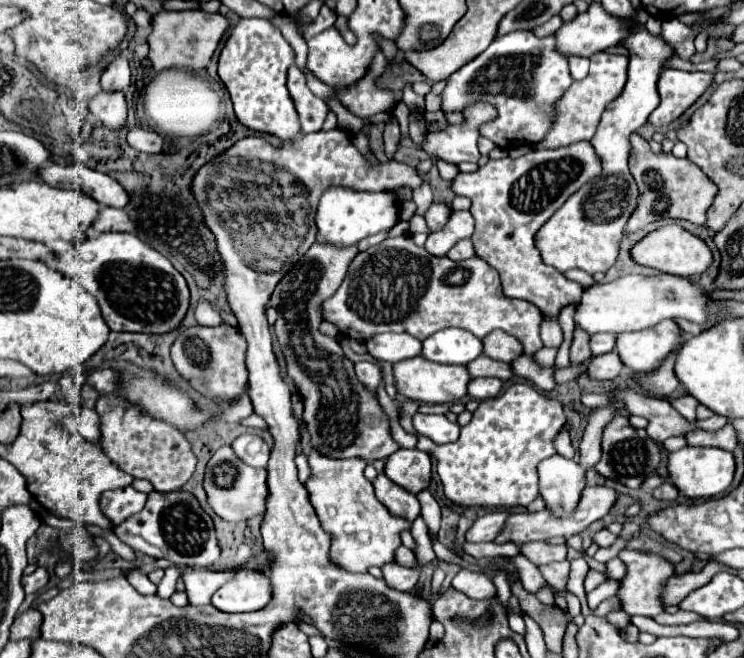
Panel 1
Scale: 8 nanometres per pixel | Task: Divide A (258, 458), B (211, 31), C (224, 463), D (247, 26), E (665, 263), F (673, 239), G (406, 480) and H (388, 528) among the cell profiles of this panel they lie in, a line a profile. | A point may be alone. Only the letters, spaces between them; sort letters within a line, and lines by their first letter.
A
B
C
D
E F
G
H

